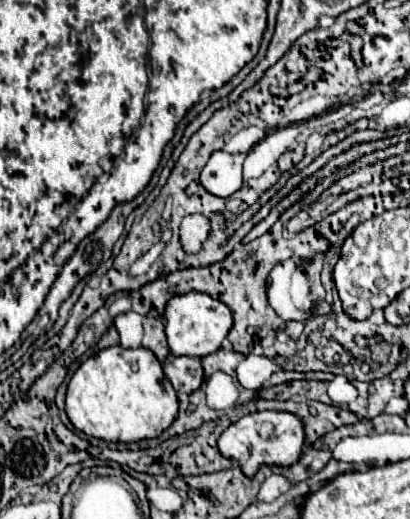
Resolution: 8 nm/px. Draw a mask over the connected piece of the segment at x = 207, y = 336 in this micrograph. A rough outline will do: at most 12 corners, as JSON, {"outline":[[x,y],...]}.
{"outline":[[209,294],[169,300],[165,332],[173,356],[207,356],[233,326]]}

